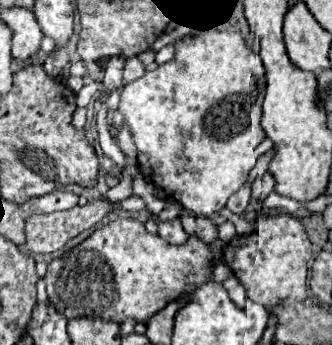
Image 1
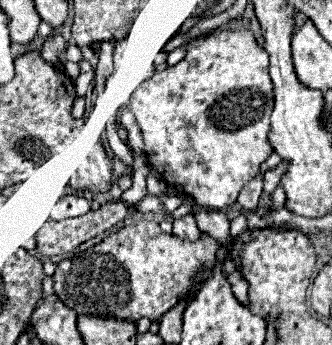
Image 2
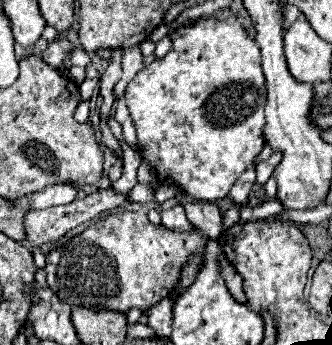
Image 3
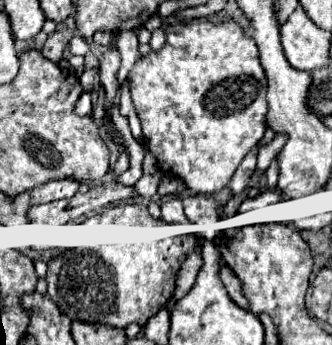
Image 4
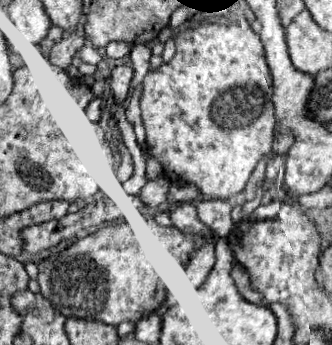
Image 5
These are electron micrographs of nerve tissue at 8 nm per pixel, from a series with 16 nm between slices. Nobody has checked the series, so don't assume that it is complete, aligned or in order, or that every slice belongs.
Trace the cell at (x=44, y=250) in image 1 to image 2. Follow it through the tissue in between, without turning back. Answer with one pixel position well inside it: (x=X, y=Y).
(x=58, y=238)

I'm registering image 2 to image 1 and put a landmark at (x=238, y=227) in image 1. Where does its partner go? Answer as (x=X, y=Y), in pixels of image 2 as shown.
(x=249, y=223)

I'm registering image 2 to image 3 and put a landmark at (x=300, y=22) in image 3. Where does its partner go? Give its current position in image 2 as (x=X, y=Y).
(x=307, y=28)

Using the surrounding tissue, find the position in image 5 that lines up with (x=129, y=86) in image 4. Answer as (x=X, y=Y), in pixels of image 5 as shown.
(x=138, y=94)

